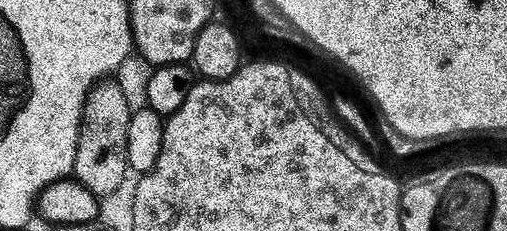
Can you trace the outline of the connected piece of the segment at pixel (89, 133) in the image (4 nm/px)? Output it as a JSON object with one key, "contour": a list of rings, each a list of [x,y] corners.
{"contour":[[[116,79],[98,80],[87,94],[81,111],[81,129],[77,135],[77,149],[71,176],[83,186],[87,186],[87,190],[91,190],[91,194],[98,198],[118,189],[123,170],[129,166],[127,126],[131,122],[132,113]]]}

